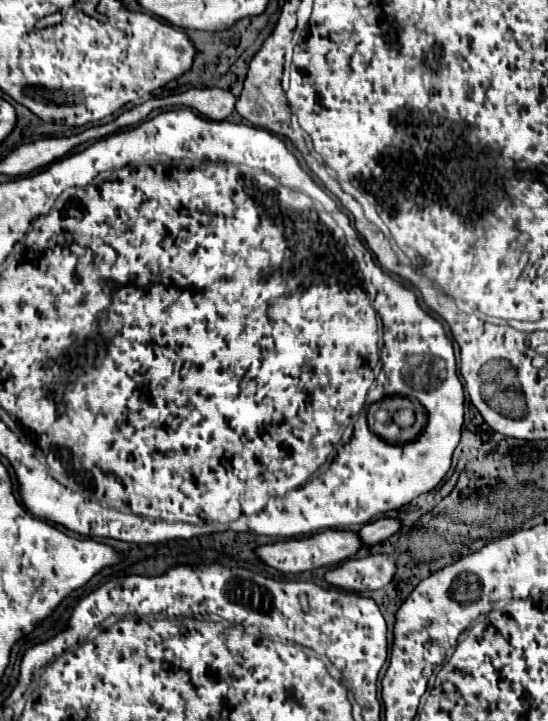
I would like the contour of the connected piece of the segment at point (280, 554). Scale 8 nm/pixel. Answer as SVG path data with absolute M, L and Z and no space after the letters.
M325 530L319 534L313 534L309 538L301 540L285 540L285 542L275 542L275 544L265 544L255 550L259 560L283 574L299 574L305 570L315 570L321 566L333 566L349 556L353 556L361 548L361 540L355 532L349 530Z

